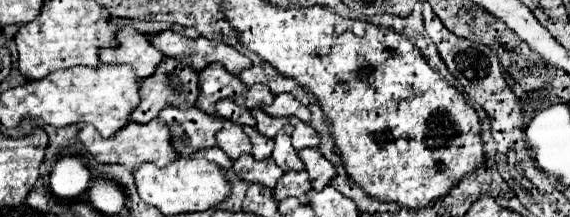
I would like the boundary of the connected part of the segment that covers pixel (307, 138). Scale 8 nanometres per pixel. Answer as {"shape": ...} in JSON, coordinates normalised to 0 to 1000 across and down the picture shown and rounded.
{"shape":[[[507,535],[507,562],[518,590],[514,618],[511,618],[511,645],[514,645],[518,691],[528,691],[528,682],[556,682],[560,673],[563,636],[560,636],[560,618],[542,571],[528,562],[521,535]]]}

